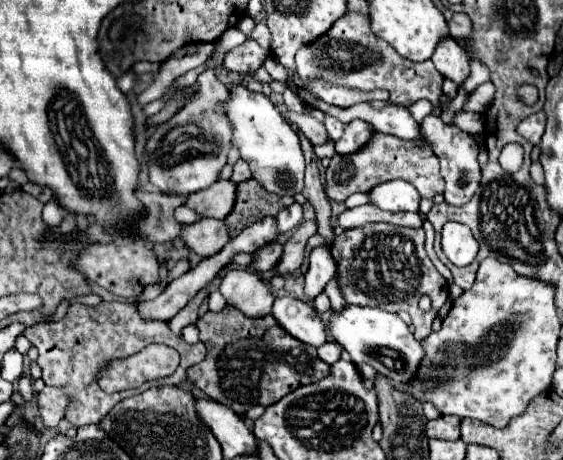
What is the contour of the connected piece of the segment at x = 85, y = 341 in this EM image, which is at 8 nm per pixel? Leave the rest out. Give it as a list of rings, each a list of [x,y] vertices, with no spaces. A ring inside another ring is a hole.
[[[117,301],[117,307],[113,305],[113,309],[111,309],[111,305],[105,305],[105,323],[97,323],[87,305],[73,303],[69,307],[67,315],[61,321],[57,321],[57,323],[35,323],[35,325],[27,327],[23,335],[39,351],[37,363],[43,371],[45,385],[59,387],[67,395],[69,405],[67,405],[67,411],[65,411],[65,419],[73,427],[99,423],[121,399],[131,397],[131,395],[139,395],[153,385],[183,383],[187,379],[187,369],[201,363],[205,359],[205,353],[207,353],[205,345],[201,341],[195,343],[195,345],[189,345],[169,329],[167,321],[145,321],[141,317],[141,313],[137,311],[137,303],[121,303],[121,301]],[[151,343],[169,345],[181,355],[181,363],[179,363],[177,371],[171,377],[165,377],[165,379],[159,379],[159,381],[149,381],[149,383],[145,383],[137,389],[129,389],[129,391],[121,391],[121,393],[113,393],[113,395],[103,393],[101,387],[97,385],[99,371],[105,369],[109,361],[125,359],[129,355],[135,355]]]

